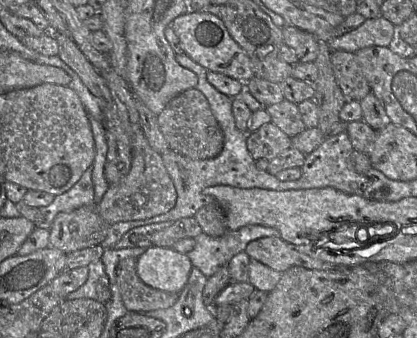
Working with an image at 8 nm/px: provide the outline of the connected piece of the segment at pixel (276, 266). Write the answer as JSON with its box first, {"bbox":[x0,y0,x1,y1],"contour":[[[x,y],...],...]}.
{"bbox":[245,237,337,273],"contour":[[[263,237],[250,242],[245,251],[256,260],[274,271],[283,273],[292,267],[326,271],[337,269],[336,266],[314,259],[304,254],[281,237]]]}

